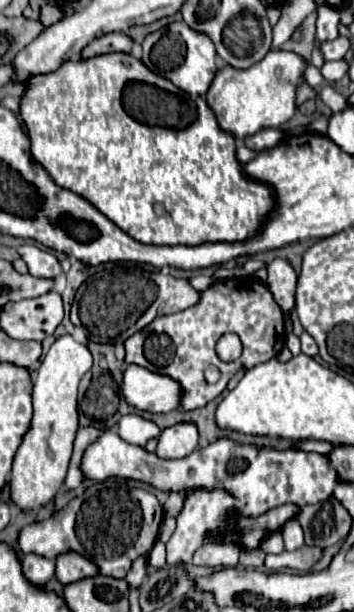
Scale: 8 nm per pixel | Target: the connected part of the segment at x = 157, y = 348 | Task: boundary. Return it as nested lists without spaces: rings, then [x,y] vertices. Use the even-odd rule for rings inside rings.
[[[236,277],[222,279],[200,291],[200,301],[184,311],[156,317],[144,331],[134,333],[124,341],[126,363],[146,367],[154,373],[168,375],[176,379],[184,389],[184,409],[198,409],[216,399],[228,385],[228,381],[240,369],[252,369],[278,355],[284,345],[284,313],[276,305],[268,287],[256,277]],[[224,333],[236,333],[242,341],[242,355],[230,363],[224,363],[216,355],[216,341]],[[214,365],[220,369],[220,381],[208,383],[204,379],[204,369]]]

